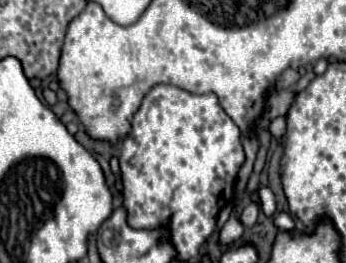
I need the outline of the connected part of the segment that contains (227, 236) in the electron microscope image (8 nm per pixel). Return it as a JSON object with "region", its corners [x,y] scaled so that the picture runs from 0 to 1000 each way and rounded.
{"region":[[[668,825],[668,840],[656,840],[645,856],[645,871],[633,878],[633,909],[639,924],[668,924],[679,909],[691,909],[702,894],[702,848],[685,825]]]}

